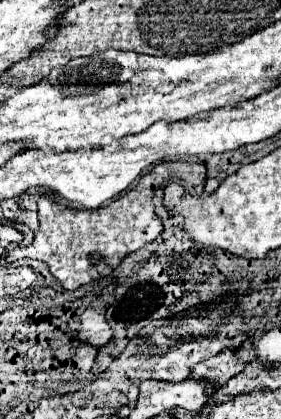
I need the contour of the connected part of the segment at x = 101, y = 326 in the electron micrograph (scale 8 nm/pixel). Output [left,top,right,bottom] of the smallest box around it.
[73,308,113,346]

